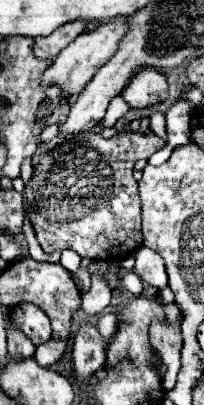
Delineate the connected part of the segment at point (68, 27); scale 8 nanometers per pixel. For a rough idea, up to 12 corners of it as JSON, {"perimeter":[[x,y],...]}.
{"perimeter":[[74,20],[36,38],[36,58],[56,58],[88,26]]}

